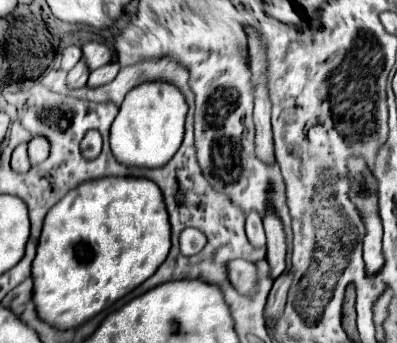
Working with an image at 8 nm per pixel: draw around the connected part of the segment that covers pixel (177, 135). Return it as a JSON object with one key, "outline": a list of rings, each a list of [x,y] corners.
{"outline":[[[148,80],[126,94],[120,112],[110,128],[110,146],[118,162],[126,166],[160,168],[180,148],[188,104],[184,94],[170,82]]]}

